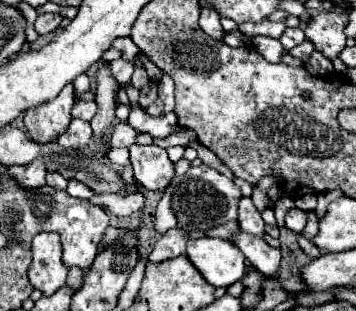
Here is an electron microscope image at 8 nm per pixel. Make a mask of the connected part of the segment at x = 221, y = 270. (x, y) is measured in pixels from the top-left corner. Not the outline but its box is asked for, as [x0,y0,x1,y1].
[185,239,245,287]

